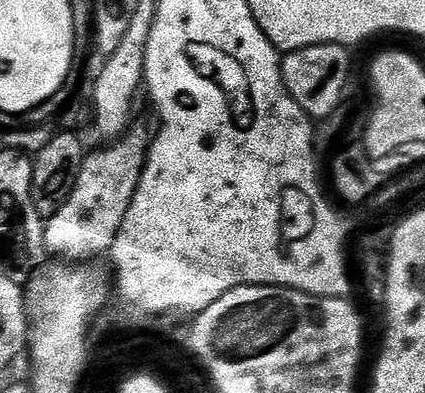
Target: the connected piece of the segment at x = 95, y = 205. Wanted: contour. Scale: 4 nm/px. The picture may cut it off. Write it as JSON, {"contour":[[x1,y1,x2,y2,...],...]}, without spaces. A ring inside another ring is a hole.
{"contour":[[132,128,121,138,116,138,104,150,95,150,86,155,83,167,77,176,77,184,65,200,65,204,49,219,43,228,43,239,47,245,48,255,56,254,59,260,66,260,71,264,87,264,92,260,99,260,106,255,115,244,115,237,119,235,121,224,133,204,133,196,139,191,139,181,147,163,149,149,149,134,138,128]]}

